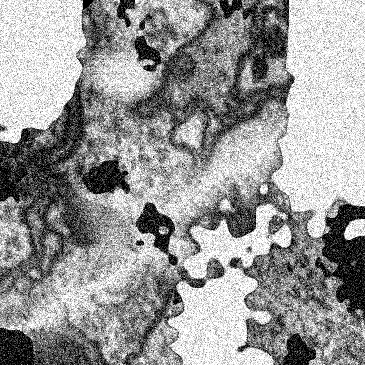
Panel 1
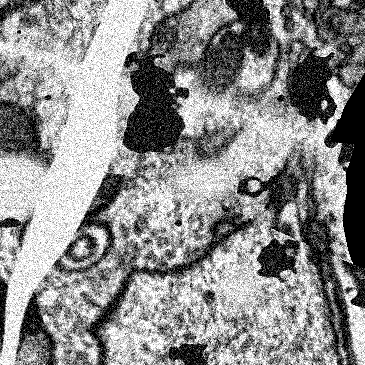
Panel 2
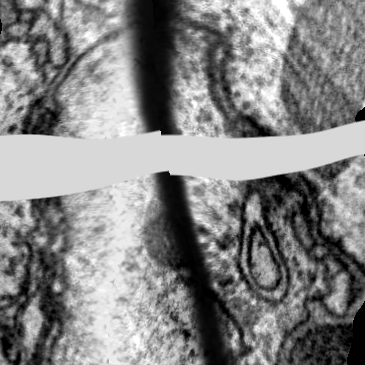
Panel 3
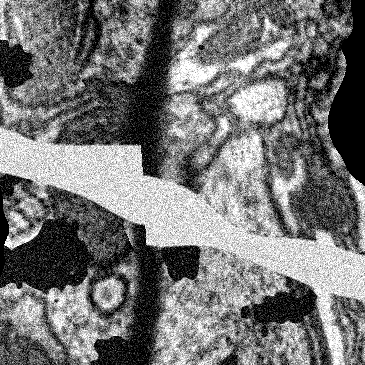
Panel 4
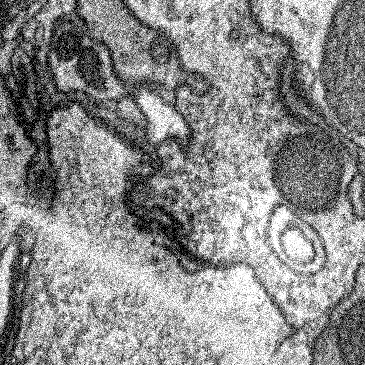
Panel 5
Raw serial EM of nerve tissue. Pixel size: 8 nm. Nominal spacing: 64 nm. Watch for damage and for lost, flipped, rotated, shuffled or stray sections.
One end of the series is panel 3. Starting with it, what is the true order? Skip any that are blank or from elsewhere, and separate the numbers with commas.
3, 1, 5, 2, 4

